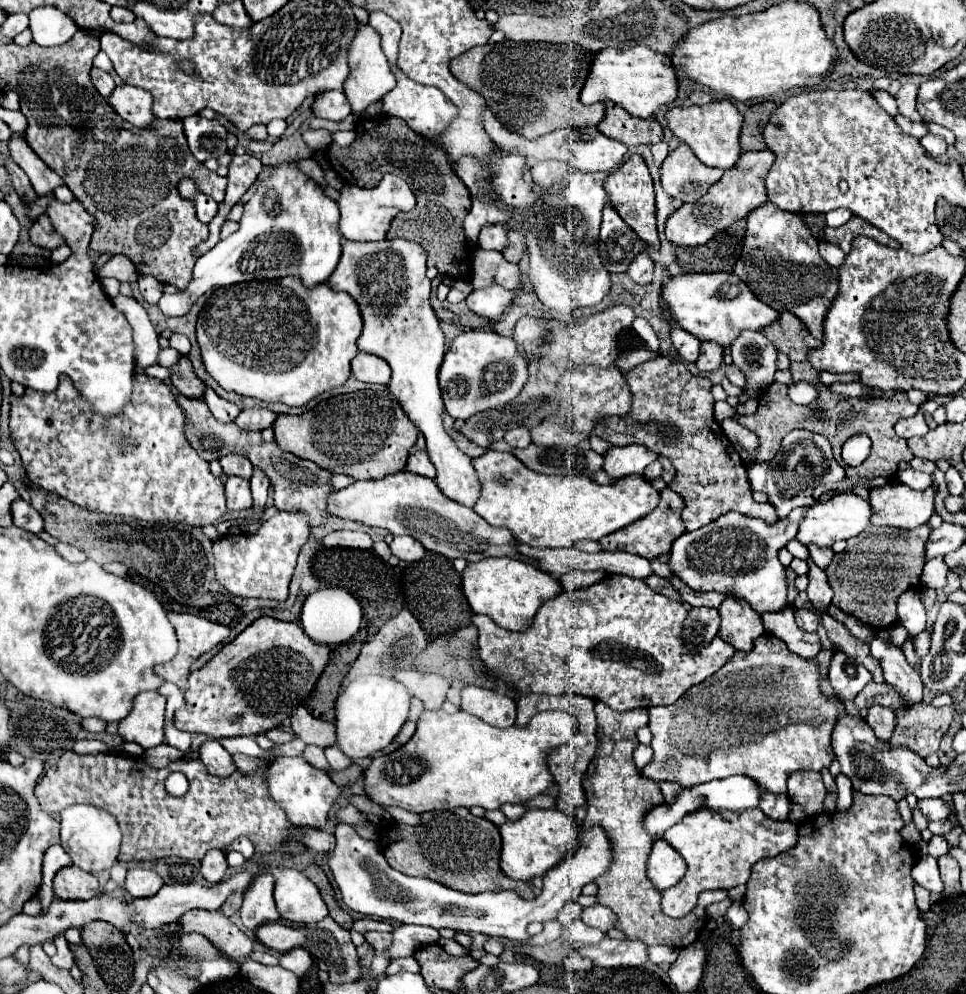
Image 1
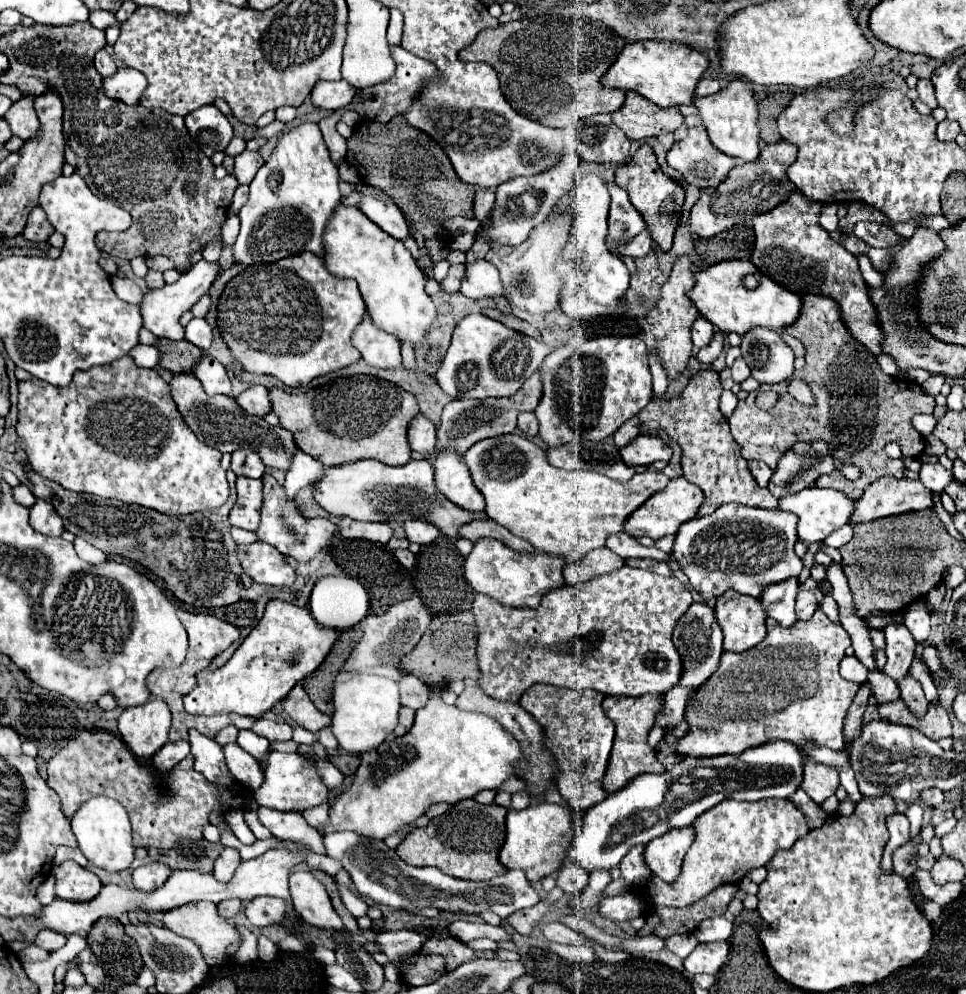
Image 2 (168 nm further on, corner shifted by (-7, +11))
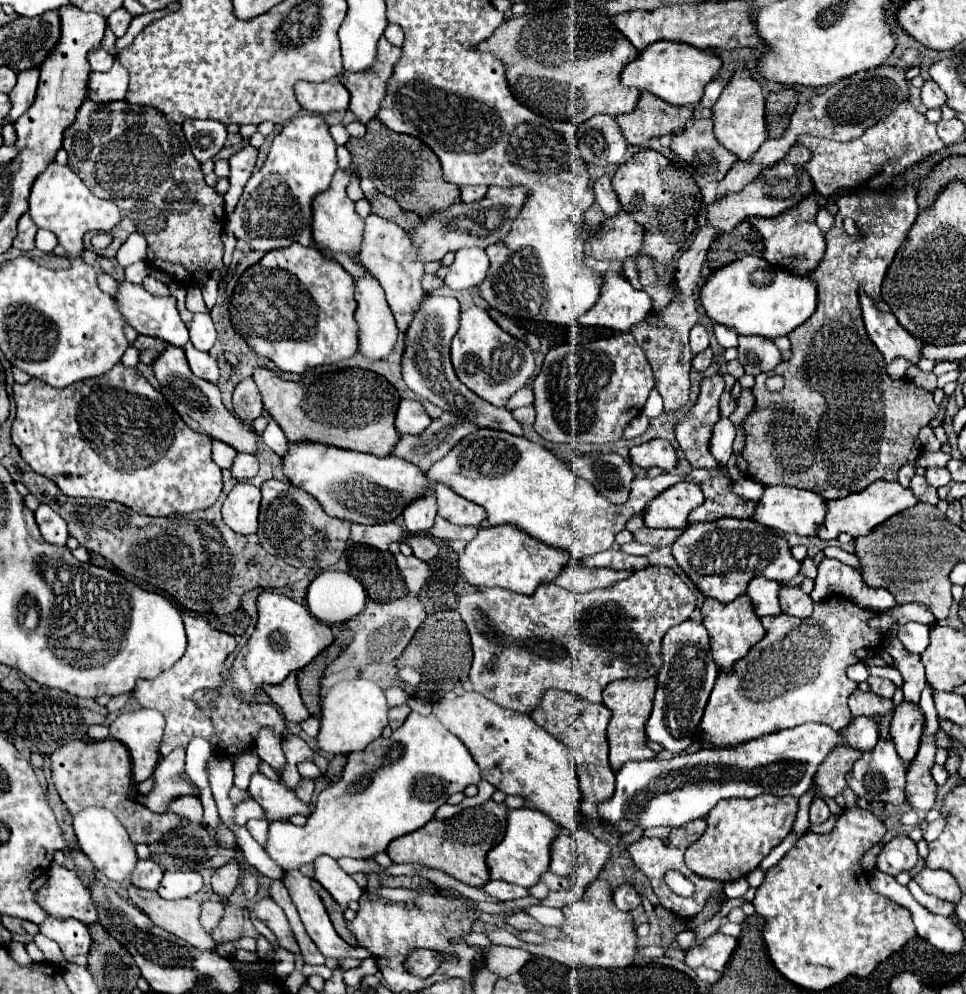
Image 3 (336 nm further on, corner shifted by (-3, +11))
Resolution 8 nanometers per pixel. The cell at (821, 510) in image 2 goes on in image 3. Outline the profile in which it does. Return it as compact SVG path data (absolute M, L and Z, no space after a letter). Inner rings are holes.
M770 486L764 490L762 498L758 498L758 508L754 510L754 520L762 526L768 526L778 532L800 534L800 536L814 536L816 528L822 524L826 516L826 500L820 494L802 488L790 486Z

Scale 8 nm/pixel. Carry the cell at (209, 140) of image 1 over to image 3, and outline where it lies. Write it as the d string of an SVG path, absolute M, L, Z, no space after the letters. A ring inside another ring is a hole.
M186 120L182 128L198 162L214 158L222 150L228 136L226 126L218 120Z

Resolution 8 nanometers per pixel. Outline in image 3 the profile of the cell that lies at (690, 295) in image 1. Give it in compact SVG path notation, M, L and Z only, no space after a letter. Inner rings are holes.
M744 256L716 270L700 290L702 306L716 324L736 328L738 334L758 334L766 338L786 336L804 324L816 310L816 282L812 276L796 276L770 266L764 258Z

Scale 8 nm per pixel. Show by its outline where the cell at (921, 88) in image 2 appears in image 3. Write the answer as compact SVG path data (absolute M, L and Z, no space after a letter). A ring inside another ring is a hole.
M928 80L922 86L922 102L926 108L942 108L946 104L946 94L936 86L932 80Z

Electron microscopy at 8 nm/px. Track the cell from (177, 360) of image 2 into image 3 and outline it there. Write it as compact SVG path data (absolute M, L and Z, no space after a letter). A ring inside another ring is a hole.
M138 336L138 338L132 342L132 346L140 352L140 362L144 362L144 364L152 364L154 358L156 358L162 350L166 350L168 344L162 342L162 340L158 340L158 338Z

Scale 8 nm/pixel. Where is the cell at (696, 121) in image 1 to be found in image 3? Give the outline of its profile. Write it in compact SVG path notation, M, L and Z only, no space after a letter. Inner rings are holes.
M736 70L728 86L722 90L718 102L714 104L714 134L718 142L722 142L730 152L734 152L740 160L748 160L764 140L768 140L766 128L766 98L762 94L762 86L752 78L750 70Z

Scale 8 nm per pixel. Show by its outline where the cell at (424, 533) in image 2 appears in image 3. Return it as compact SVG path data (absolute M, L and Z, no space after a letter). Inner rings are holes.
M430 490L424 496L410 502L410 506L406 506L402 516L404 516L404 524L406 524L410 534L426 534L430 530L430 526L434 524L434 518L436 518L434 492Z

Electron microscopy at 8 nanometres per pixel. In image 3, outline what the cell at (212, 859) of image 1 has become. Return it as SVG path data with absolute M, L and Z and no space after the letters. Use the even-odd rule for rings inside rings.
M230 862L230 864L222 866L222 868L218 868L216 874L212 876L212 890L222 900L226 900L234 892L234 888L238 884L238 876L240 876L240 868L238 868L236 862Z

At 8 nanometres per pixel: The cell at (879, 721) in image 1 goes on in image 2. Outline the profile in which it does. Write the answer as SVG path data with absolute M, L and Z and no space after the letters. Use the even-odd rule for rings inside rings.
M874 670L868 676L868 682L872 684L872 694L878 700L878 704L886 704L886 702L892 702L892 700L900 698L900 690L898 690L896 680L890 678L890 676L886 676L884 672Z

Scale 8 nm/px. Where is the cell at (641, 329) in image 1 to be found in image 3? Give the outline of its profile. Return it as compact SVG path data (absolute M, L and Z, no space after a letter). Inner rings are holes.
M658 390L650 392L650 398L648 398L642 414L646 414L648 418L656 418L656 416L662 414L662 396L658 394Z

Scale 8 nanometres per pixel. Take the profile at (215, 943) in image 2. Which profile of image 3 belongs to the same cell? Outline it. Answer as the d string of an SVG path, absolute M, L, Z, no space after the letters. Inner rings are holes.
M128 886L130 900L148 914L148 918L164 928L166 932L186 940L194 948L200 950L216 950L216 940L212 940L206 930L200 926L200 902L182 898L182 900L164 900L158 892L140 890L136 886Z

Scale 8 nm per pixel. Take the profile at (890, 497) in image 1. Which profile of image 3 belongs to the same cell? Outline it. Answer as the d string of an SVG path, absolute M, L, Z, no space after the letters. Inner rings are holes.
M878 480L874 484L870 484L866 490L850 494L846 498L840 500L830 500L826 506L826 518L822 522L822 530L818 530L818 538L820 540L834 540L838 538L842 532L850 534L852 538L858 536L866 536L870 534L870 530L874 530L878 524L882 524L884 520L888 520L890 516L912 508L916 504L916 496L912 494L910 488L902 488L898 482L886 482L886 480Z

